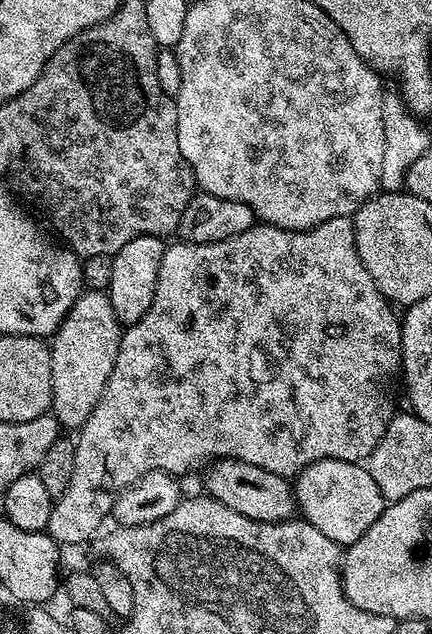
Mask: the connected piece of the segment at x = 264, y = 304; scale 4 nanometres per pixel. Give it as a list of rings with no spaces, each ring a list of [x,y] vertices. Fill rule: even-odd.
[[[340,215],[331,221],[321,223],[317,227],[311,227],[308,231],[288,231],[282,227],[270,227],[268,225],[254,225],[251,229],[247,229],[247,233],[239,233],[239,237],[228,239],[227,241],[215,241],[214,243],[186,243],[184,241],[170,242],[163,253],[163,261],[159,261],[159,281],[155,285],[155,301],[151,301],[151,309],[147,309],[147,313],[143,313],[143,317],[139,321],[128,324],[122,330],[121,344],[119,345],[119,353],[115,357],[115,369],[111,369],[111,377],[107,377],[107,389],[103,389],[103,397],[99,397],[99,405],[95,405],[95,409],[91,413],[91,417],[87,417],[85,424],[76,432],[75,442],[75,473],[71,473],[71,485],[67,485],[67,490],[53,500],[53,508],[51,509],[51,521],[47,528],[47,534],[51,536],[58,545],[65,543],[85,543],[107,520],[112,516],[115,501],[122,493],[128,489],[132,483],[139,481],[139,477],[143,477],[152,471],[166,471],[174,477],[182,477],[188,471],[193,471],[196,467],[204,468],[206,465],[219,459],[238,459],[239,461],[247,461],[251,465],[259,465],[259,469],[267,469],[276,475],[286,477],[295,477],[304,467],[311,465],[315,461],[323,461],[324,459],[334,459],[335,461],[347,461],[364,464],[368,460],[369,454],[375,449],[375,445],[379,445],[379,441],[383,437],[383,433],[387,429],[387,425],[393,420],[395,408],[393,408],[393,399],[389,395],[385,395],[385,391],[381,388],[381,383],[385,383],[393,374],[401,371],[401,319],[395,310],[394,304],[386,301],[381,296],[381,290],[375,285],[375,281],[371,277],[371,273],[367,273],[367,269],[363,265],[363,261],[357,252],[355,245],[355,229],[353,228],[353,220],[350,216]]]

